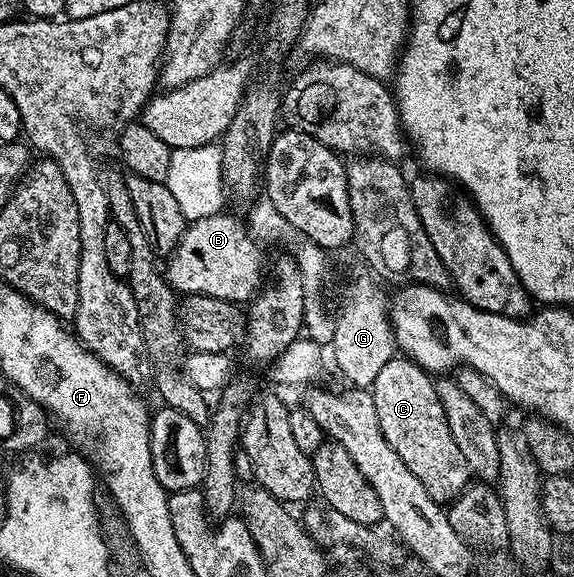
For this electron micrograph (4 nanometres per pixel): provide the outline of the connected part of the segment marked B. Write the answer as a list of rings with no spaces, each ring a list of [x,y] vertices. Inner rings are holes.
[[[218,214],[211,218],[192,221],[181,236],[177,248],[168,257],[169,265],[163,268],[165,279],[177,294],[191,296],[210,296],[220,300],[234,302],[252,301],[262,287],[261,280],[261,252],[257,249],[258,241],[251,235],[250,229],[233,216]]]

